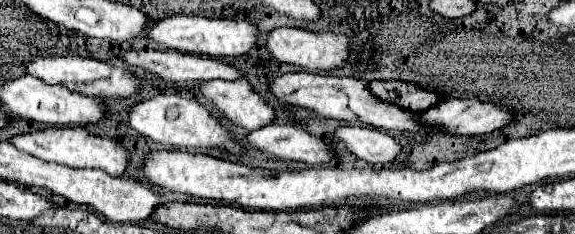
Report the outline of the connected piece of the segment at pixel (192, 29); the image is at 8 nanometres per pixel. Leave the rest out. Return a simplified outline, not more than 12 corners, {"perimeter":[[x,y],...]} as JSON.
{"perimeter":[[170,16],[144,30],[148,42],[200,56],[240,56],[256,26]]}

